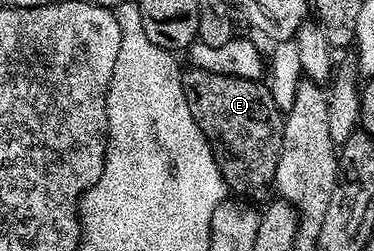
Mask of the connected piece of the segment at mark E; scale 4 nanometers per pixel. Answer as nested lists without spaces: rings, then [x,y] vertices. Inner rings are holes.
[[[190,67],[182,74],[182,86],[188,111],[192,111],[192,119],[196,119],[210,140],[227,190],[243,199],[269,198],[282,150],[284,120],[283,110],[272,99],[269,84]]]

